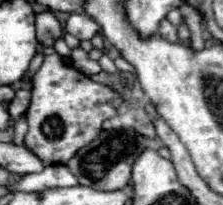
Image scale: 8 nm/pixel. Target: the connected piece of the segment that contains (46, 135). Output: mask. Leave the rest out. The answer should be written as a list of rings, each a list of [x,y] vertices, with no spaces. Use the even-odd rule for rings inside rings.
[[[57,53],[47,55],[41,69],[33,75],[31,105],[27,109],[29,131],[25,145],[45,165],[67,163],[79,149],[89,145],[103,131],[101,125],[115,115],[115,103],[119,95],[109,87],[91,81],[87,75],[65,63]]]

